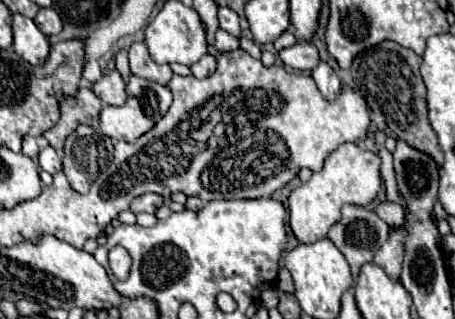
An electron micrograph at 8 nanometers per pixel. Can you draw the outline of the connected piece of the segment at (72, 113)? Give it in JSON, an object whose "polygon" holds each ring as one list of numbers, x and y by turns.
{"polygon":[[80,88,74,98,66,98,62,102,62,118,60,122,44,132,44,138,62,152,66,138,78,128,78,124,98,126,98,114,102,110,102,100,88,88]]}

